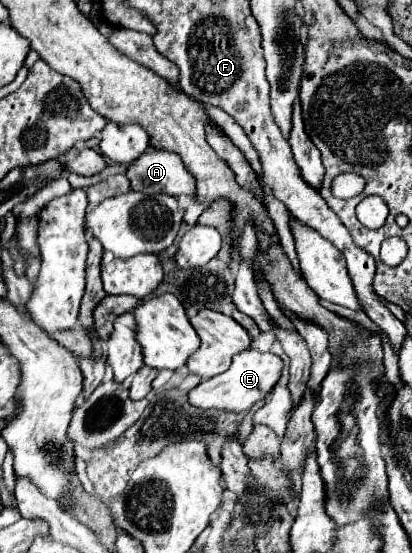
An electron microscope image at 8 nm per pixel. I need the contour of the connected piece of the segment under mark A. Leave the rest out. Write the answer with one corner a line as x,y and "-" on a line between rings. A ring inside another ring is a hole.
147,149
127,171
133,191
143,191
147,195
167,193
173,197
189,195
195,199
195,179
185,169
181,157
161,151

